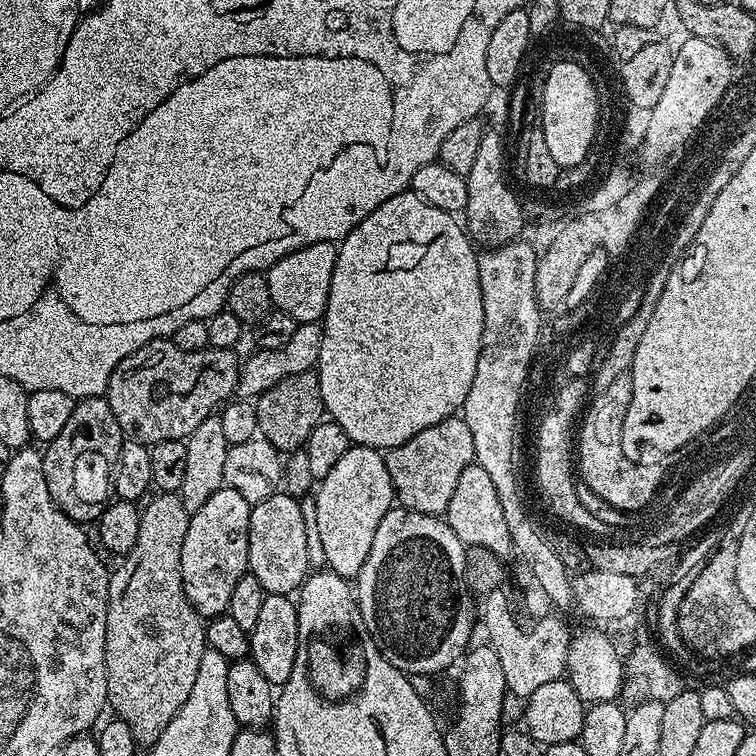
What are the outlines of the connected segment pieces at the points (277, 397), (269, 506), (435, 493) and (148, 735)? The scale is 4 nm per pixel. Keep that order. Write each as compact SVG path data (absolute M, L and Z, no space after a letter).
M315 371L294 374L290 378L282 378L270 390L266 390L256 401L259 435L268 440L282 454L293 453L303 449L304 443L310 438L310 430L325 419L320 377Z
M278 490L270 498L252 505L248 531L248 572L254 578L258 578L258 582L262 582L265 593L288 596L295 593L308 579L308 540L310 544L310 526L302 514L302 503L299 499L288 495L284 490Z
M459 415L448 416L442 422L414 434L397 448L384 452L386 470L390 470L390 482L396 491L399 507L409 508L427 516L443 517L450 506L450 497L462 470L476 460L474 438L470 426Z
M160 492L154 496L140 513L134 550L119 561L116 572L114 568L108 577L106 610L108 704L130 726L140 746L158 742L162 730L170 726L170 718L190 698L206 647L205 621L186 598L180 573L182 538L186 538L190 514L177 493Z

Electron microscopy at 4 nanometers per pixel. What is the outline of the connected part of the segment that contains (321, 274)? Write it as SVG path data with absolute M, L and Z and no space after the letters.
M331 240L299 248L267 269L270 298L275 311L290 314L297 324L315 324L321 319L330 298L330 278L334 278L337 245Z

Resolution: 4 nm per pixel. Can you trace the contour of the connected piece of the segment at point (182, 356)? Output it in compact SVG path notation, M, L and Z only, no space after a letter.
M161 338L143 344L134 354L122 358L108 376L106 399L129 440L149 446L167 440L187 441L191 432L237 391L230 386L228 374L228 355L233 349L201 346L187 352L174 341Z

